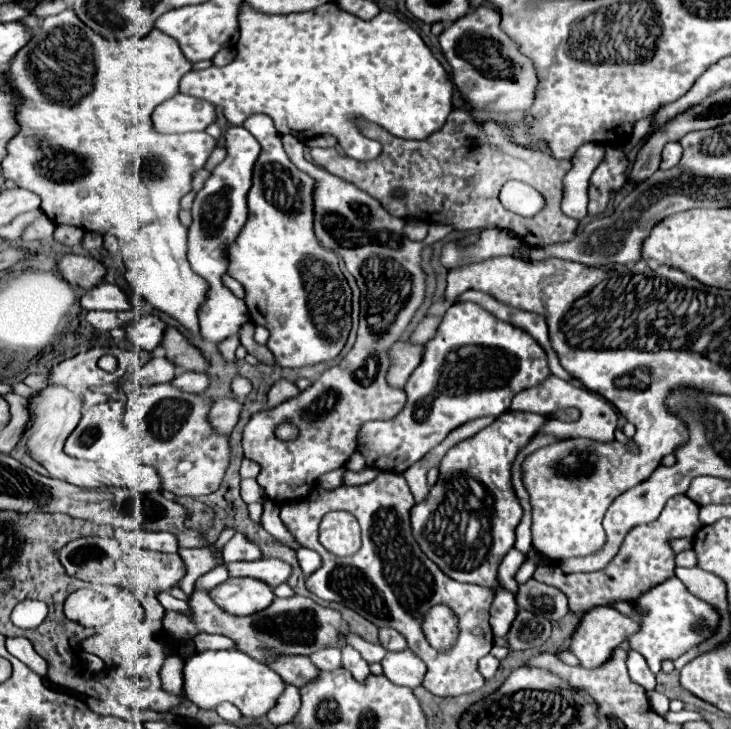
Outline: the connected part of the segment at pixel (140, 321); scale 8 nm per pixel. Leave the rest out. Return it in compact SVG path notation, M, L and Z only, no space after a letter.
M134 316L134 320L124 328L126 338L134 344L136 350L148 350L152 352L164 334L166 324L158 316Z

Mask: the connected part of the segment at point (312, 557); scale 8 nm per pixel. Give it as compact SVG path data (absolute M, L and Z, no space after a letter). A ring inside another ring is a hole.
M300 548L298 550L298 562L300 562L300 568L304 570L306 576L312 574L322 564L320 556L314 550L308 550L308 548Z

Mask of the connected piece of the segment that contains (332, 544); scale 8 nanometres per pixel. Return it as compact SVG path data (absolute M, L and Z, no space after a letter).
M328 512L319 526L319 541L336 556L350 556L360 550L360 526L349 512Z

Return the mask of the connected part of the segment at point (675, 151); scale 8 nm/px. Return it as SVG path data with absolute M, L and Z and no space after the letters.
M668 142L662 150L662 162L660 162L660 170L670 170L674 168L682 158L682 146L678 142Z

